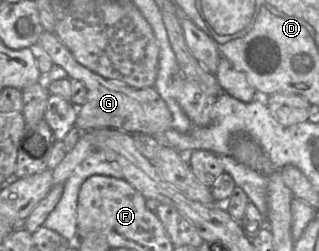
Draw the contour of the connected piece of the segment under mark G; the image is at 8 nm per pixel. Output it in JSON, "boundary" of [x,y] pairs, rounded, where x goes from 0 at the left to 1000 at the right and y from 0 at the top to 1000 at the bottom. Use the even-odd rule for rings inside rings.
{"boundary":[[[138,120],[125,139],[113,203],[144,219],[166,255],[194,267],[229,323],[257,327],[270,355],[270,398],[245,430],[238,502],[254,526],[276,526],[304,510],[357,510],[414,530],[451,530],[480,542],[536,510],[539,458],[517,402],[483,347],[420,351],[373,319],[345,319],[254,259],[166,131]]]}

